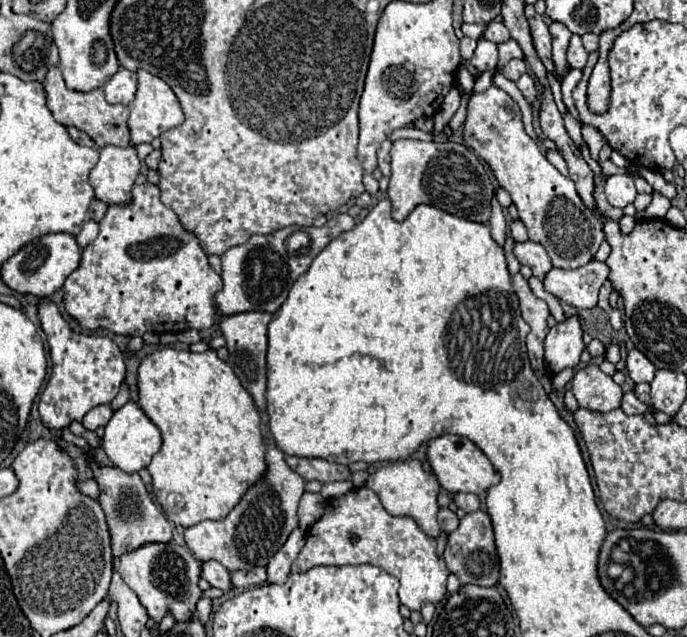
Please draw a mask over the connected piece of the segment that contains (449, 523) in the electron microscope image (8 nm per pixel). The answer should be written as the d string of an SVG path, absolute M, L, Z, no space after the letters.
M441 508L441 510L439 510L439 526L441 526L443 532L451 534L451 532L459 526L457 514L455 514L453 510L449 510L449 508Z

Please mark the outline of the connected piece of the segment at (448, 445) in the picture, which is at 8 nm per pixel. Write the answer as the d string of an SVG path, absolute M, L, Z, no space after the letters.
M443 434L427 444L427 458L429 464L439 480L439 484L447 492L471 492L471 494L481 494L487 492L491 486L495 486L501 476L493 468L491 460L465 436L455 436L455 434Z

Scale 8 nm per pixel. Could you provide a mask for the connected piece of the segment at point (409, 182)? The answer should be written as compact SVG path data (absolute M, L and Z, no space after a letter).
M397 140L391 150L391 184L389 200L393 202L393 218L405 220L419 204L431 204L453 216L487 224L491 218L493 184L485 170L485 164L463 144L457 142L421 142L421 140Z

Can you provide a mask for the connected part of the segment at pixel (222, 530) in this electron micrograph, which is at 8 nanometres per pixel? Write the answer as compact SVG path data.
M267 446L267 474L247 490L243 500L223 520L203 520L185 530L185 542L199 562L217 560L227 570L249 570L267 566L269 558L285 544L293 528L297 528L297 504L303 492L303 478L295 474L283 460L283 452Z

